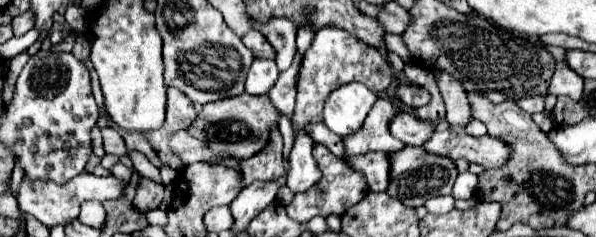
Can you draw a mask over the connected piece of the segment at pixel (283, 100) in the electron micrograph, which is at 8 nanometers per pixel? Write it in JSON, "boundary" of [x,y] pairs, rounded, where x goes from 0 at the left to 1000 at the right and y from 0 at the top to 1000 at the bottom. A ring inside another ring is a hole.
{"boundary":[[[502,245],[488,270],[485,295],[471,304],[461,363],[451,380],[451,414],[458,447],[475,473],[478,489],[488,498],[492,447],[495,447],[495,363],[498,363],[498,321],[502,321]]]}

